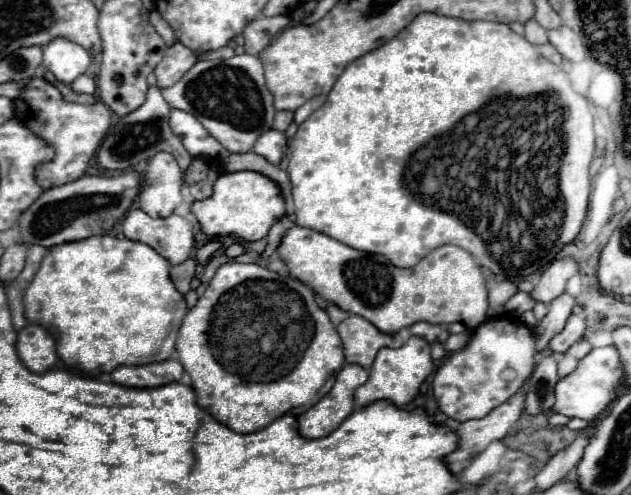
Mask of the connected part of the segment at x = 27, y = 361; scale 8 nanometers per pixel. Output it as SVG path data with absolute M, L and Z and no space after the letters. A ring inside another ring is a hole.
M28 324L18 332L16 350L18 358L30 372L46 372L58 360L54 338L46 328L36 324Z

